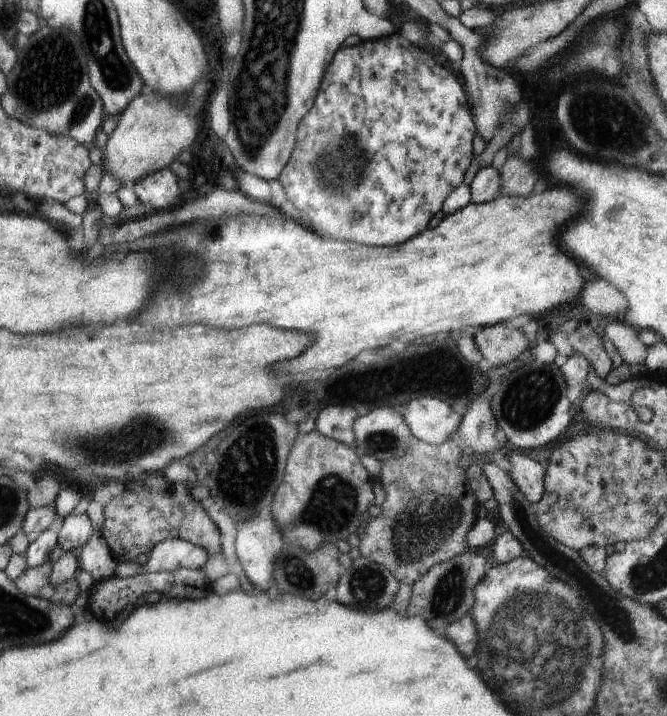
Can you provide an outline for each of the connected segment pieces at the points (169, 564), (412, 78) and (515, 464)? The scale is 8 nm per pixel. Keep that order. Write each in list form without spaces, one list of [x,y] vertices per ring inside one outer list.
[[[181,538],[165,540],[151,550],[149,560],[142,566],[140,574],[172,572],[178,568],[200,569],[208,558],[206,550],[190,544],[187,540]]]
[[[396,33],[380,40],[365,40],[353,47],[342,45],[333,56],[332,64],[326,68],[324,78],[320,82],[320,90],[316,94],[314,104],[310,112],[302,118],[296,132],[296,144],[291,152],[290,160],[282,169],[279,176],[280,184],[284,187],[286,196],[290,202],[308,220],[307,226],[318,232],[320,235],[334,240],[350,240],[358,244],[368,246],[394,246],[404,244],[406,240],[418,236],[426,230],[432,216],[436,216],[443,208],[444,201],[452,194],[454,188],[464,184],[464,174],[468,170],[472,157],[472,139],[477,134],[473,111],[470,106],[469,96],[466,93],[461,79],[446,72],[442,66],[438,66],[430,53],[426,54],[419,46],[414,46],[404,38],[402,34]]]
[[[520,454],[506,456],[510,462],[510,478],[533,506],[544,494],[546,470],[541,463]]]

